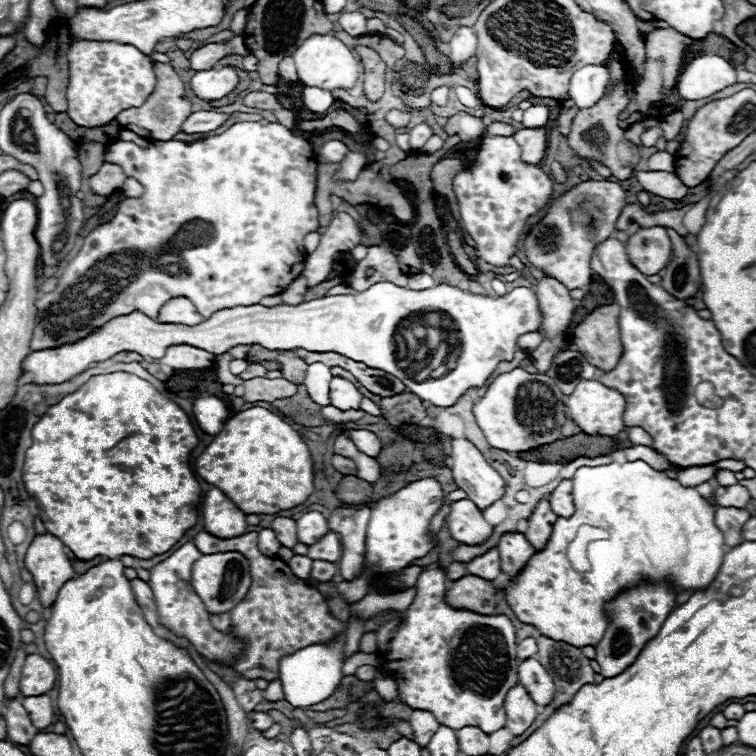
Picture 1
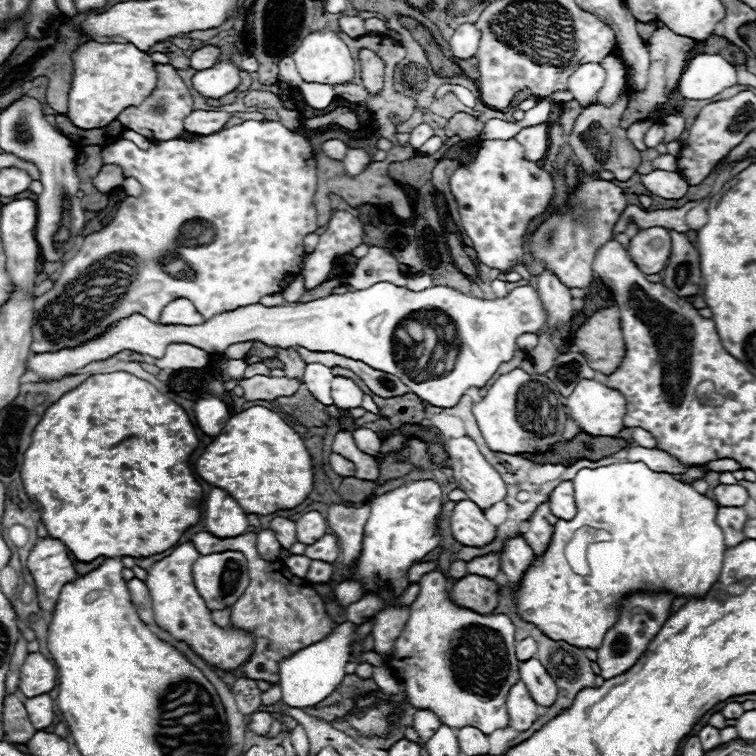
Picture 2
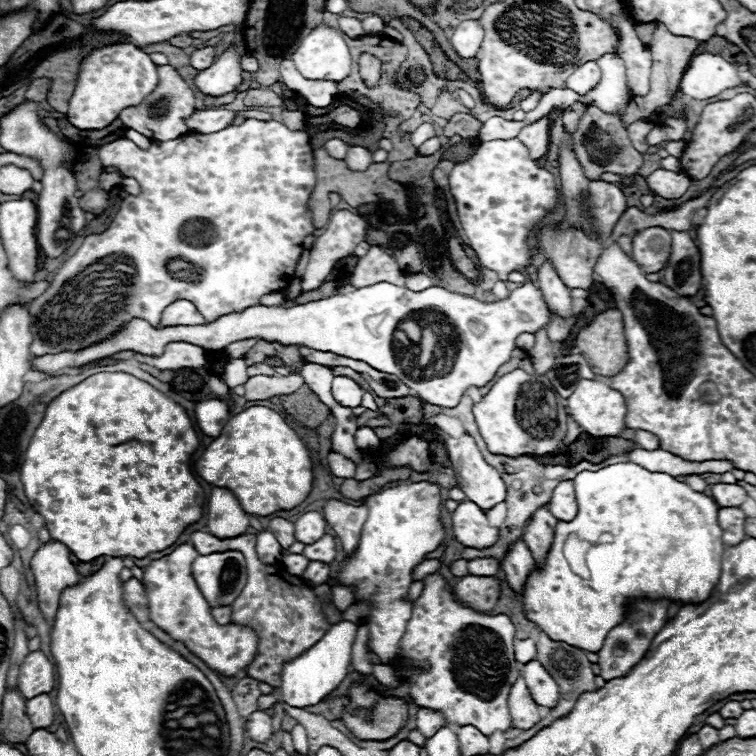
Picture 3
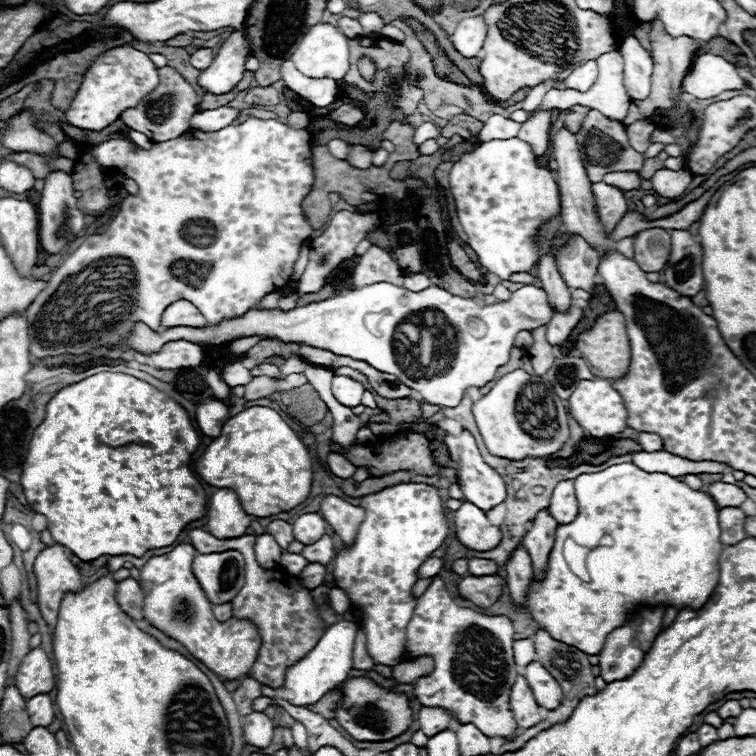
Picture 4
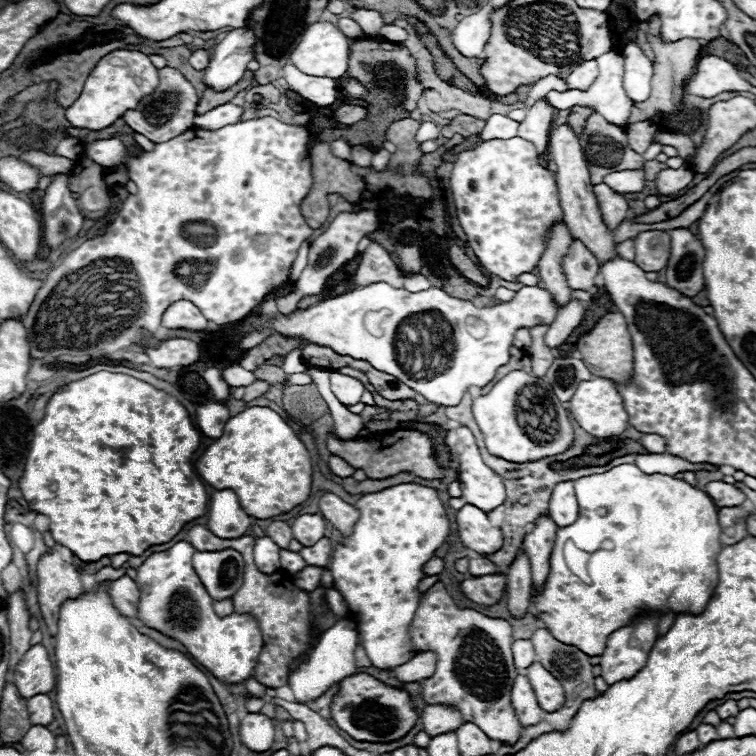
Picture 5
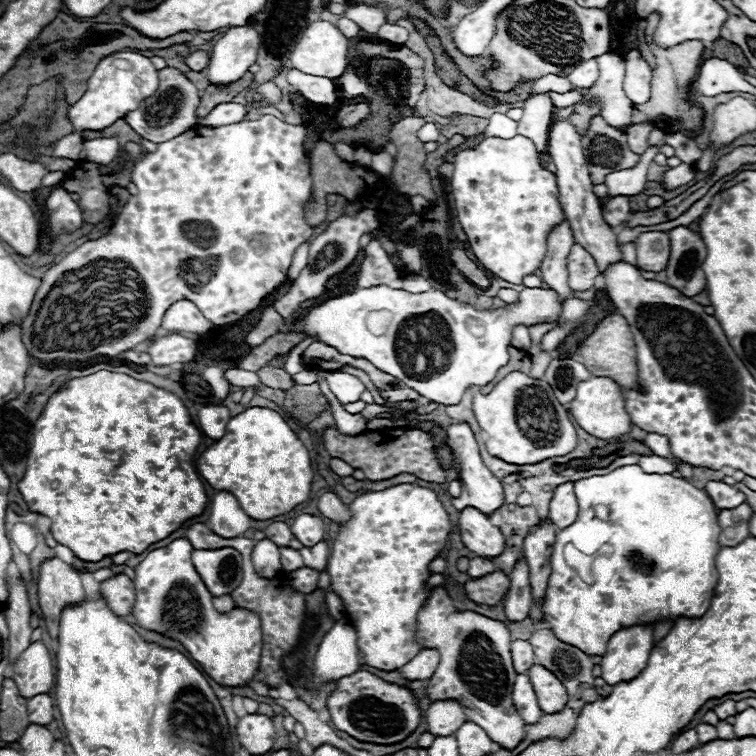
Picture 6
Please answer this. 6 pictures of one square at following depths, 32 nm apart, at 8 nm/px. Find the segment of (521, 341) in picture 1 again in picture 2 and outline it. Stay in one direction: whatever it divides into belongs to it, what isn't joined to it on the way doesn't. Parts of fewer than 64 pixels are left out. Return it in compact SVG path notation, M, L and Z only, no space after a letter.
M530 332L518 336L518 340L516 340L516 346L518 346L520 350L526 350L526 352L530 352L536 344L538 344L538 336L536 336L536 334L530 334Z

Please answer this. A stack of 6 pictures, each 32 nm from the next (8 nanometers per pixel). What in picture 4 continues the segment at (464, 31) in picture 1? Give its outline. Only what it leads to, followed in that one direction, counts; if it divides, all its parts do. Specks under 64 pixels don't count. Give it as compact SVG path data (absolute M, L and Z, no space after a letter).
M478 14L478 16L464 18L456 26L450 40L456 46L456 50L460 50L460 54L464 54L464 58L474 58L474 56L478 56L478 52L484 46L486 32L488 32L488 26L484 22L484 14Z

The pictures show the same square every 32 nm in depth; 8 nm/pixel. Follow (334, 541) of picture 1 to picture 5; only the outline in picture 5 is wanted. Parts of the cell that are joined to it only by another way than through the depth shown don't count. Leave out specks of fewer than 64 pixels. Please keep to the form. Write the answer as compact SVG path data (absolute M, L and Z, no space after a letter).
M322 538L320 542L316 542L314 546L304 546L300 550L304 562L308 566L320 566L320 568L326 568L328 562L330 562L330 556L332 556L332 544L328 538Z

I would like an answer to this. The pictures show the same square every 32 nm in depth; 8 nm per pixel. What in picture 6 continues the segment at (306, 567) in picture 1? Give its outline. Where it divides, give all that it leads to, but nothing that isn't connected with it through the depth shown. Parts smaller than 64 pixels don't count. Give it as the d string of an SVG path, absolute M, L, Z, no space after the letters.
M280 546L280 562L282 562L284 570L298 570L304 566L300 552L290 546Z

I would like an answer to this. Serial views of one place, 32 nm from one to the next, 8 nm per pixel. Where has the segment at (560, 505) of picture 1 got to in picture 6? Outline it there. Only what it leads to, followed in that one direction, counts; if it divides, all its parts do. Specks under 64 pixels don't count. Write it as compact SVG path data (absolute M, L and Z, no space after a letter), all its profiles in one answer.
M572 482L560 484L554 490L554 498L550 502L548 518L558 530L570 526L578 518L578 502L574 496L574 484Z

